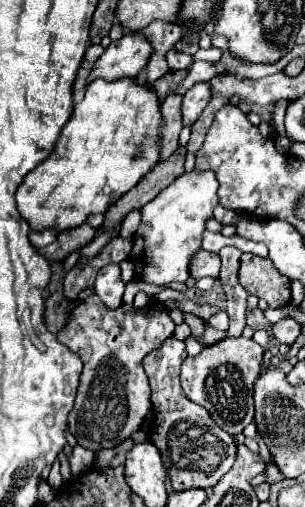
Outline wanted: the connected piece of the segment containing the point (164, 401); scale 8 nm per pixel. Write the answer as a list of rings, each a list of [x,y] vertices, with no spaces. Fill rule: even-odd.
[[[168,337],[162,347],[154,349],[144,359],[144,371],[152,387],[152,407],[156,411],[150,423],[150,441],[160,449],[164,467],[168,471],[174,491],[186,491],[192,487],[214,487],[236,461],[234,437],[222,431],[204,407],[192,403],[180,385],[180,367],[188,357],[184,341]]]

